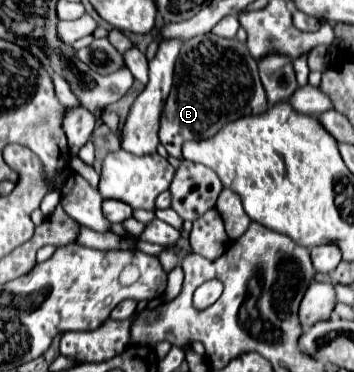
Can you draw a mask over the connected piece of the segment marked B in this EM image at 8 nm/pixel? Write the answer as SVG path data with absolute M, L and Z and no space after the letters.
M198 35L184 41L180 57L176 61L174 85L164 113L160 115L160 143L168 155L182 159L182 145L192 139L214 137L224 125L268 111L266 93L258 77L258 65L250 57L244 43L238 39L224 39L216 35Z

